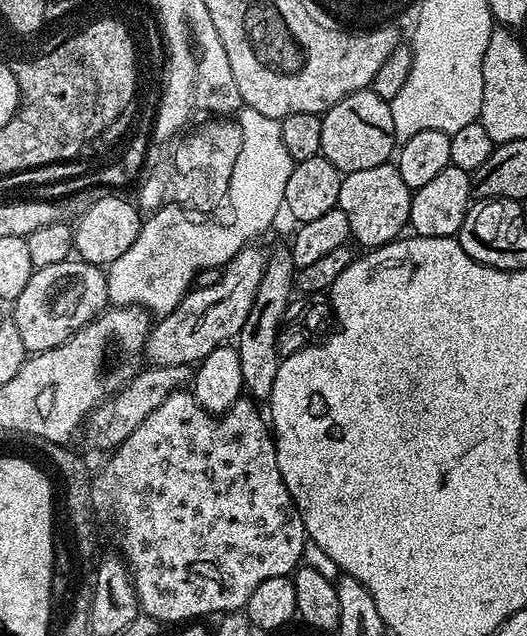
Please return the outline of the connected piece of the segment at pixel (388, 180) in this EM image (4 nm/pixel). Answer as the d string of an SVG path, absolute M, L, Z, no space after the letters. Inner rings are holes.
M395 163L346 174L341 183L337 207L345 211L345 219L349 219L349 231L354 244L363 245L359 247L369 250L396 240L408 228L412 192L409 187L405 187L405 179L401 179L401 171Z

